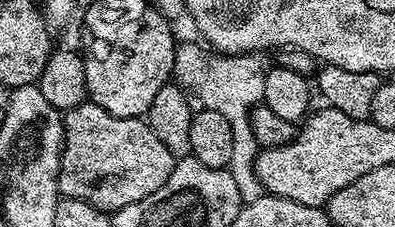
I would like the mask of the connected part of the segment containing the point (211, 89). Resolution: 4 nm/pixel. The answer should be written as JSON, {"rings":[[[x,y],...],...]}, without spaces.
{"rings":[[[193,43],[178,44],[175,52],[175,72],[178,78],[185,76],[186,81],[183,81],[184,88],[189,90],[194,98],[202,108],[206,110],[221,113],[229,121],[230,128],[235,132],[233,133],[233,148],[232,156],[227,166],[227,170],[233,177],[233,181],[237,184],[237,191],[241,195],[244,206],[257,201],[263,194],[260,181],[256,176],[255,159],[259,152],[259,146],[256,141],[256,135],[253,133],[251,123],[251,110],[258,106],[264,97],[265,91],[265,77],[267,76],[266,66],[263,67],[260,59],[256,54],[249,55],[223,55],[214,56],[215,59],[209,63],[204,53]]]}

